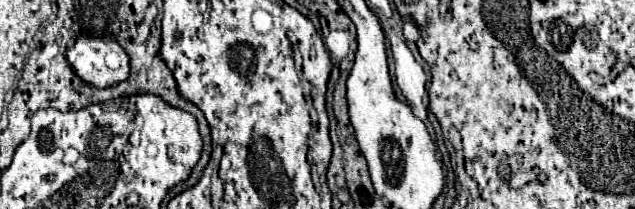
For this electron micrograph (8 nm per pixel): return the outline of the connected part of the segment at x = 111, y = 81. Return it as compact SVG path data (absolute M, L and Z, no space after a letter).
M80 34L74 42L74 46L70 46L66 50L66 60L68 60L70 68L74 70L74 74L82 82L86 82L94 88L112 88L130 78L130 58L128 58L126 50L120 46L120 42L116 40L116 36L112 36L112 34L106 34L102 38Z

